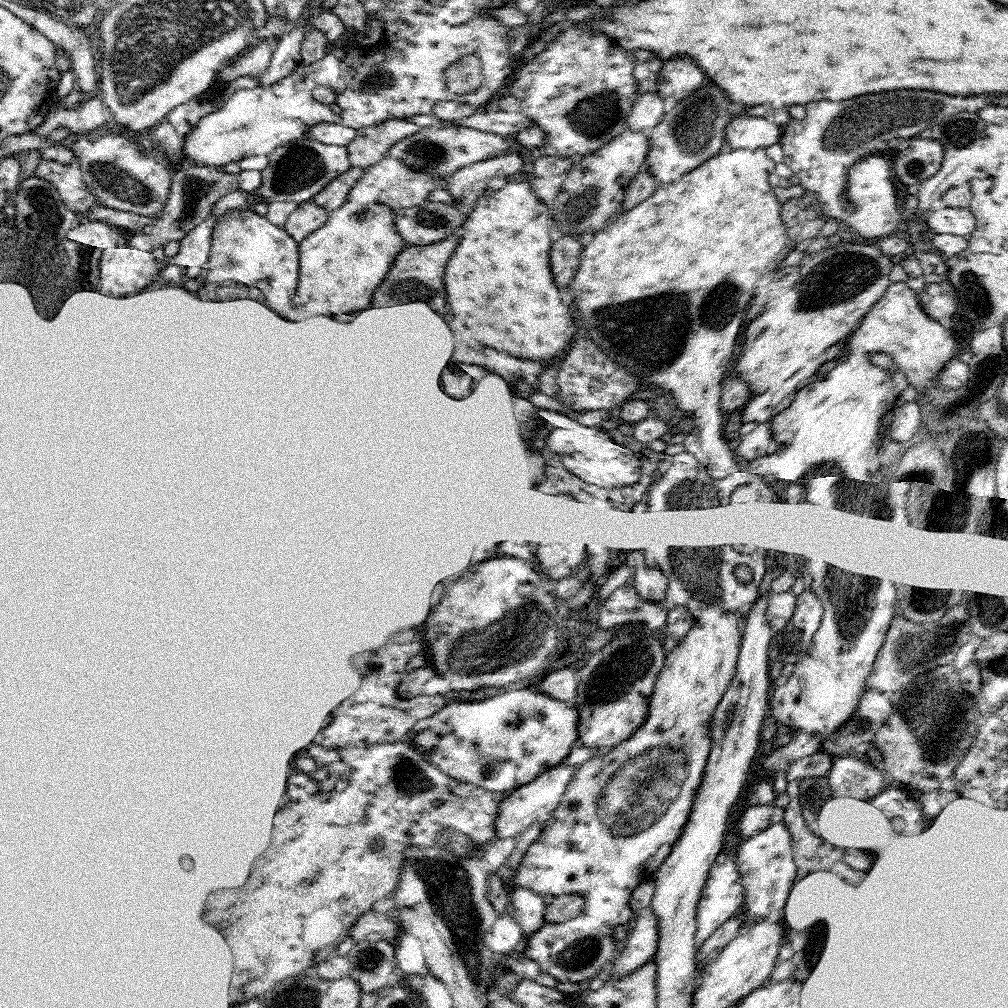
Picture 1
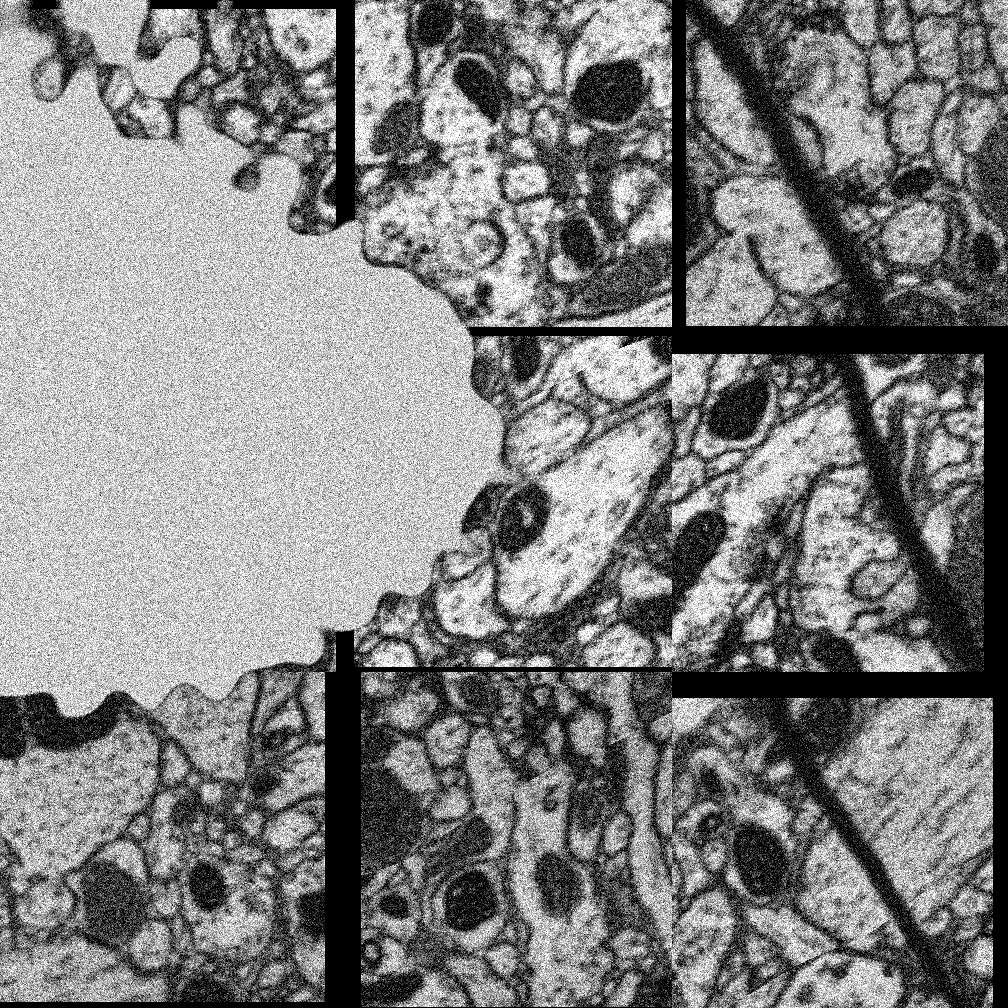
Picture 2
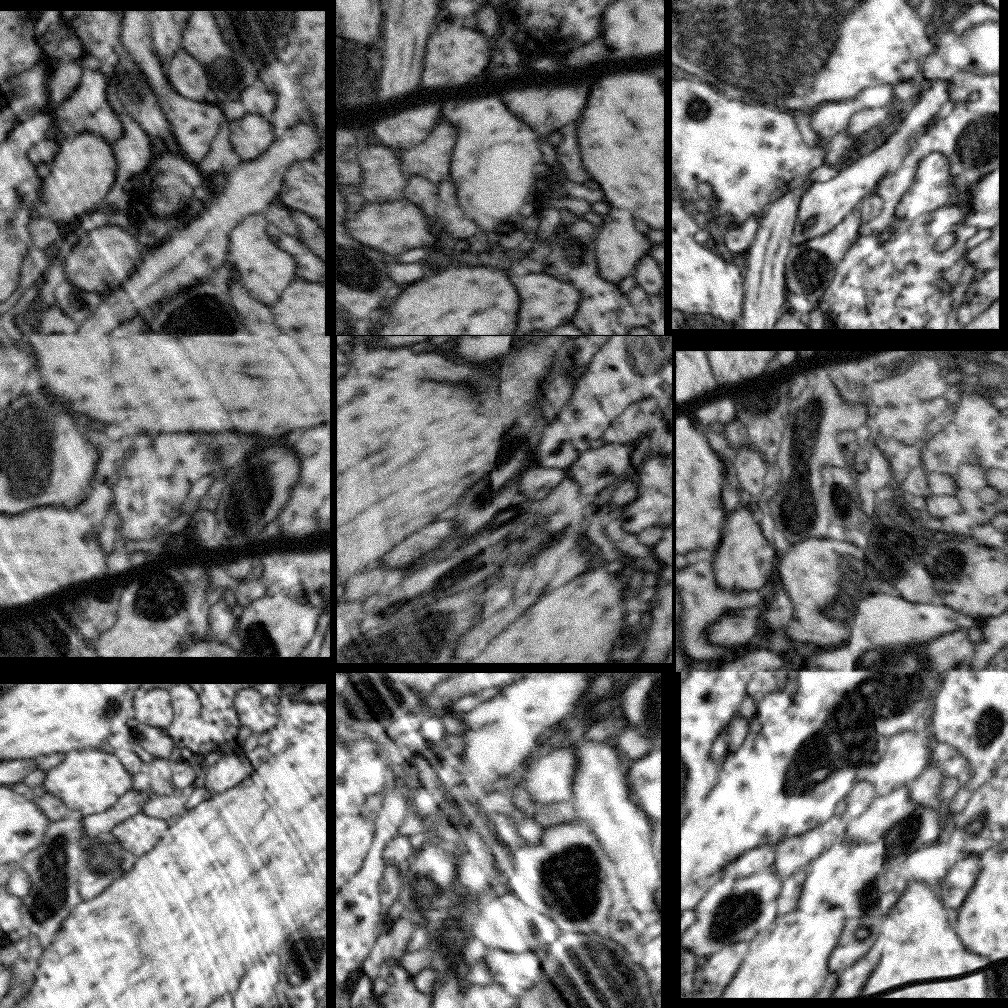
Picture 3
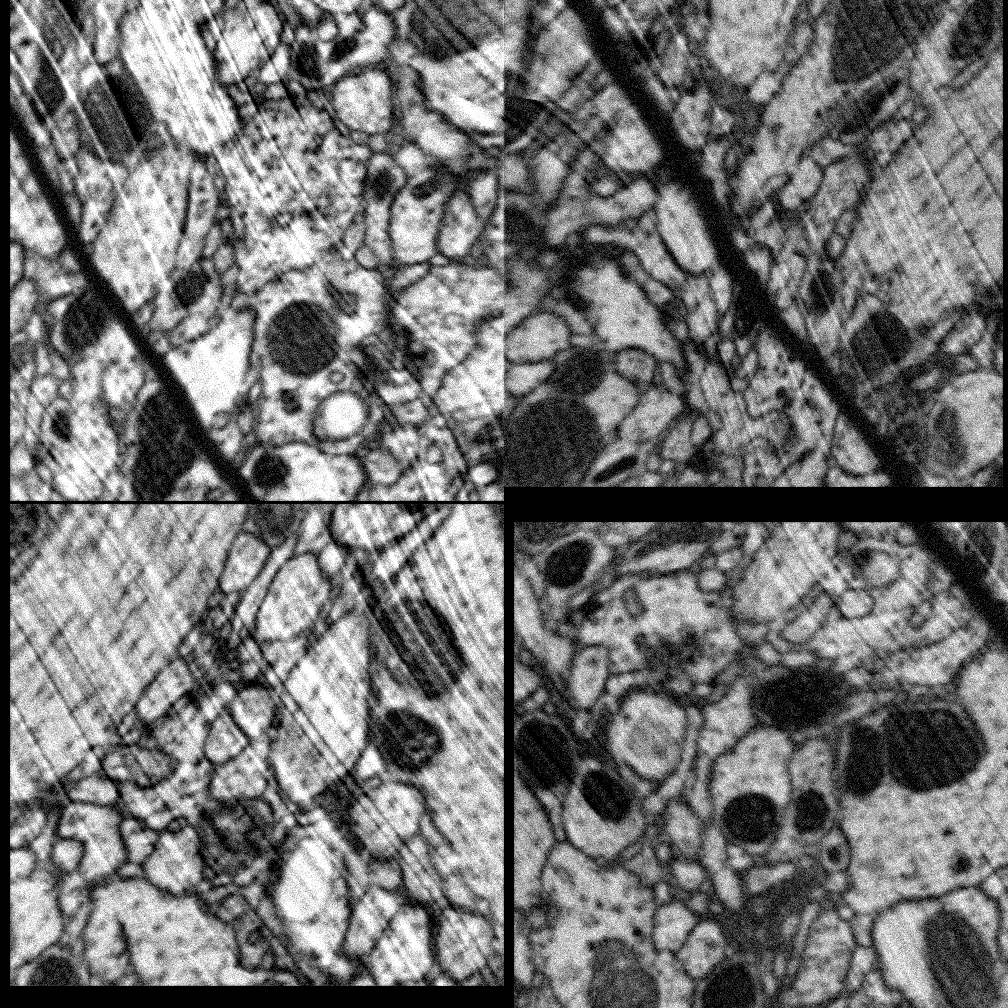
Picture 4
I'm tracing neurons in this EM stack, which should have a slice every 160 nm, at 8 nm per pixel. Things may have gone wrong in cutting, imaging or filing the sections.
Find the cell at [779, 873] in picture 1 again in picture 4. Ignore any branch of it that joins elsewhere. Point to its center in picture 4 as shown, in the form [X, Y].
[702, 317]

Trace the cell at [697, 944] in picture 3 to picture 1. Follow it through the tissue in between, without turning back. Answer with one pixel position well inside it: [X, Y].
[295, 171]

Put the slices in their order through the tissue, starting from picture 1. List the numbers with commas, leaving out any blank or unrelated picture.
1, 2, 3, 4

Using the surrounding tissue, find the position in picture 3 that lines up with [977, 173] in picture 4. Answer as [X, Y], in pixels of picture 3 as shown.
[376, 488]

